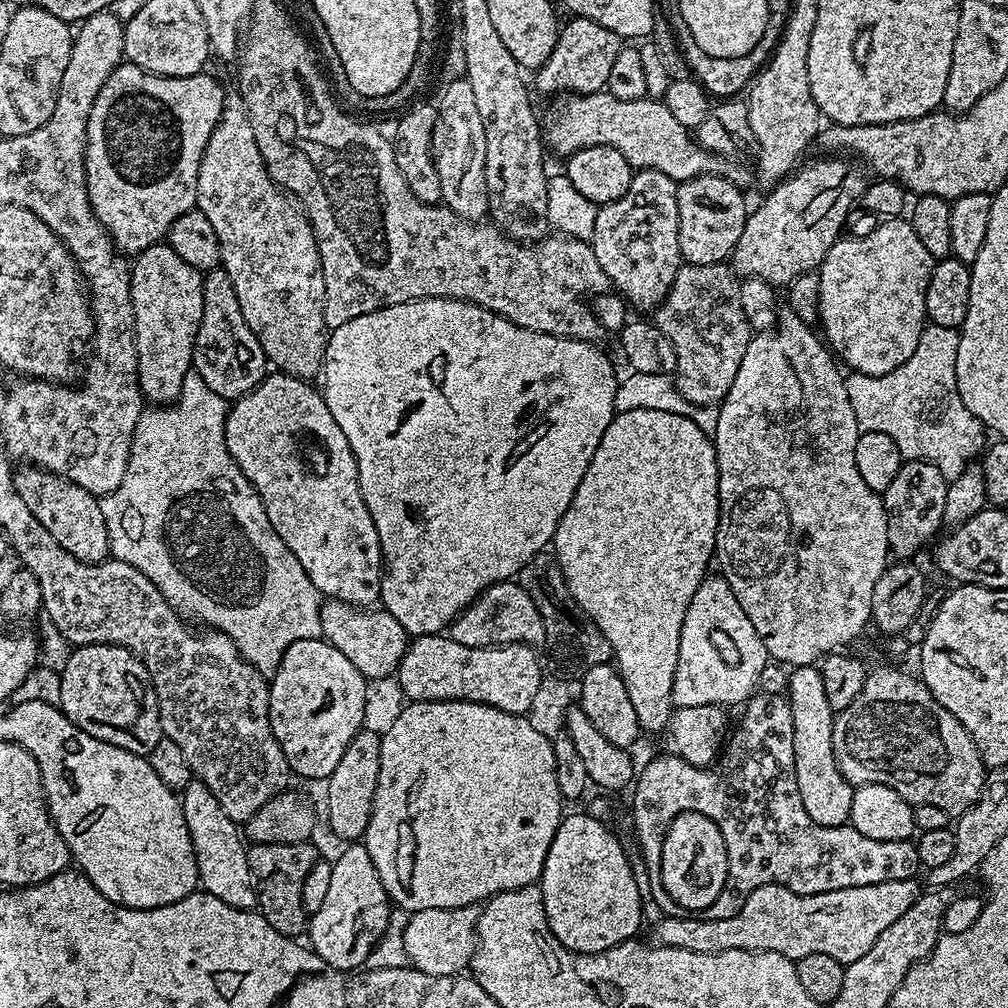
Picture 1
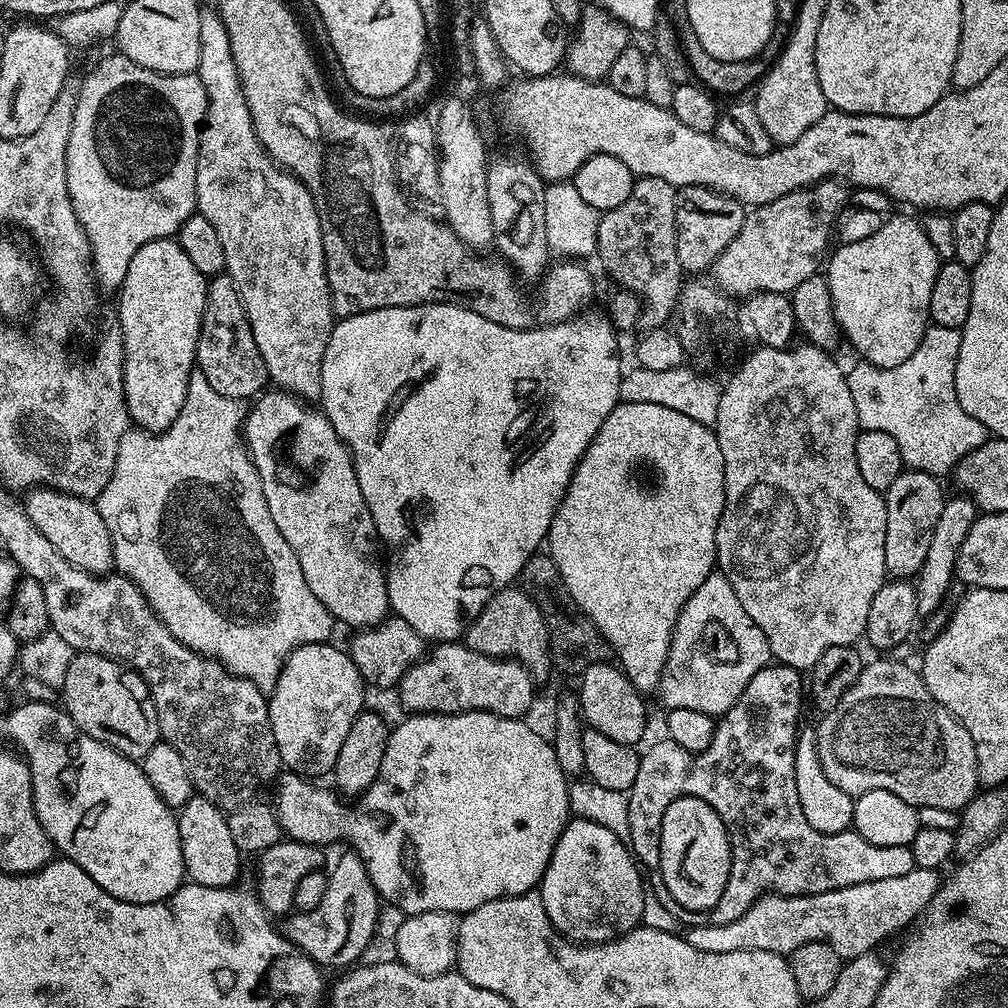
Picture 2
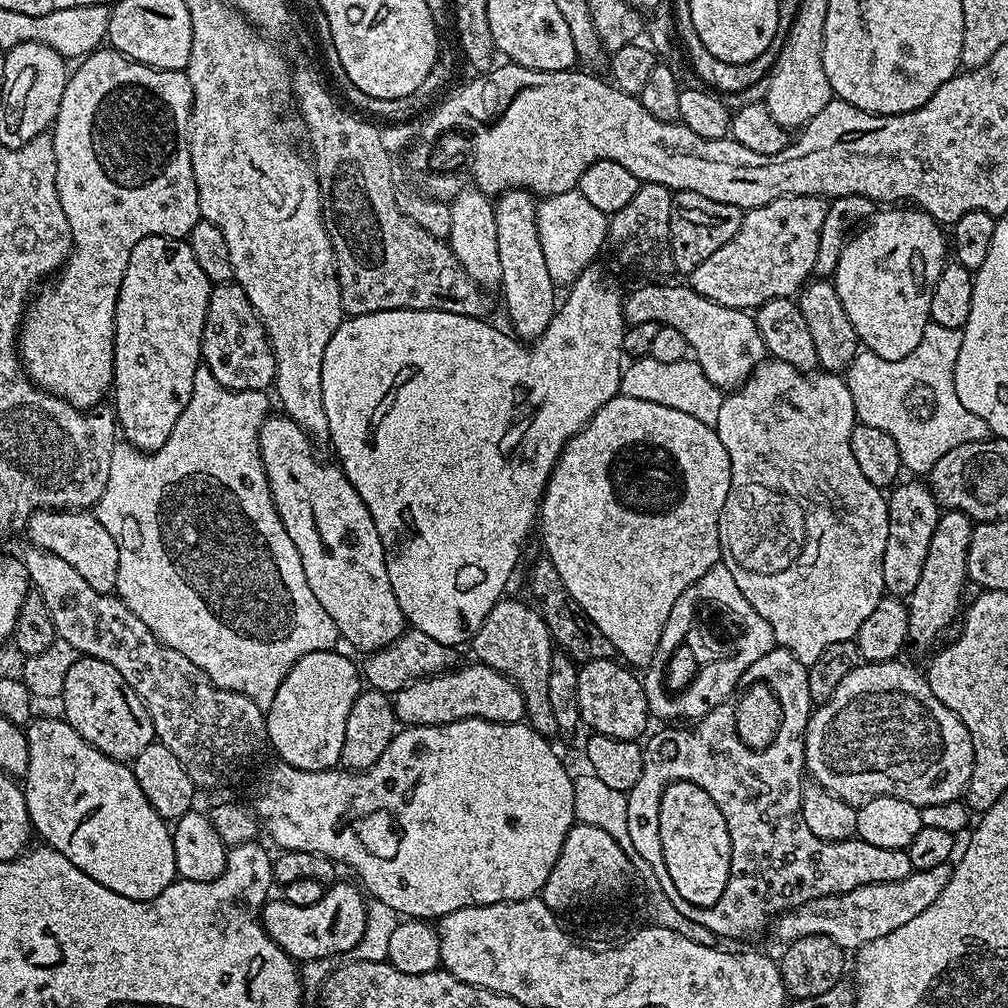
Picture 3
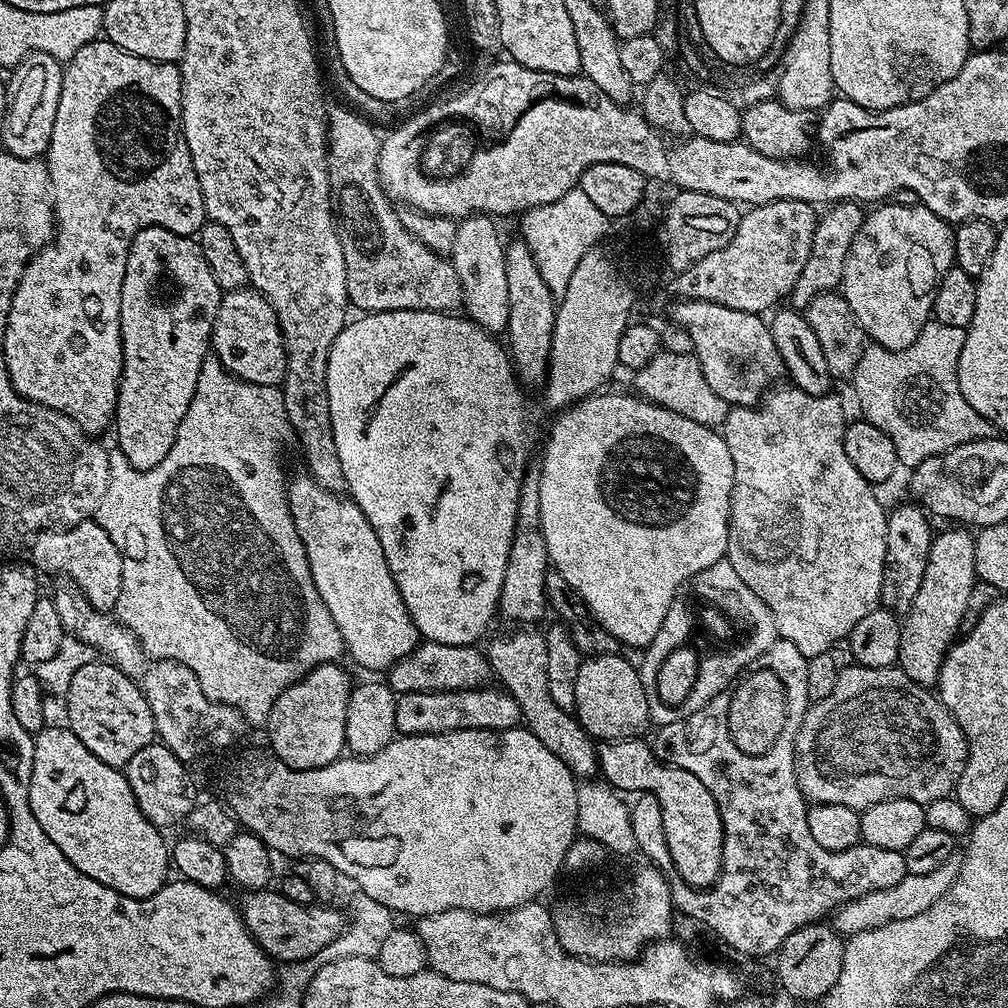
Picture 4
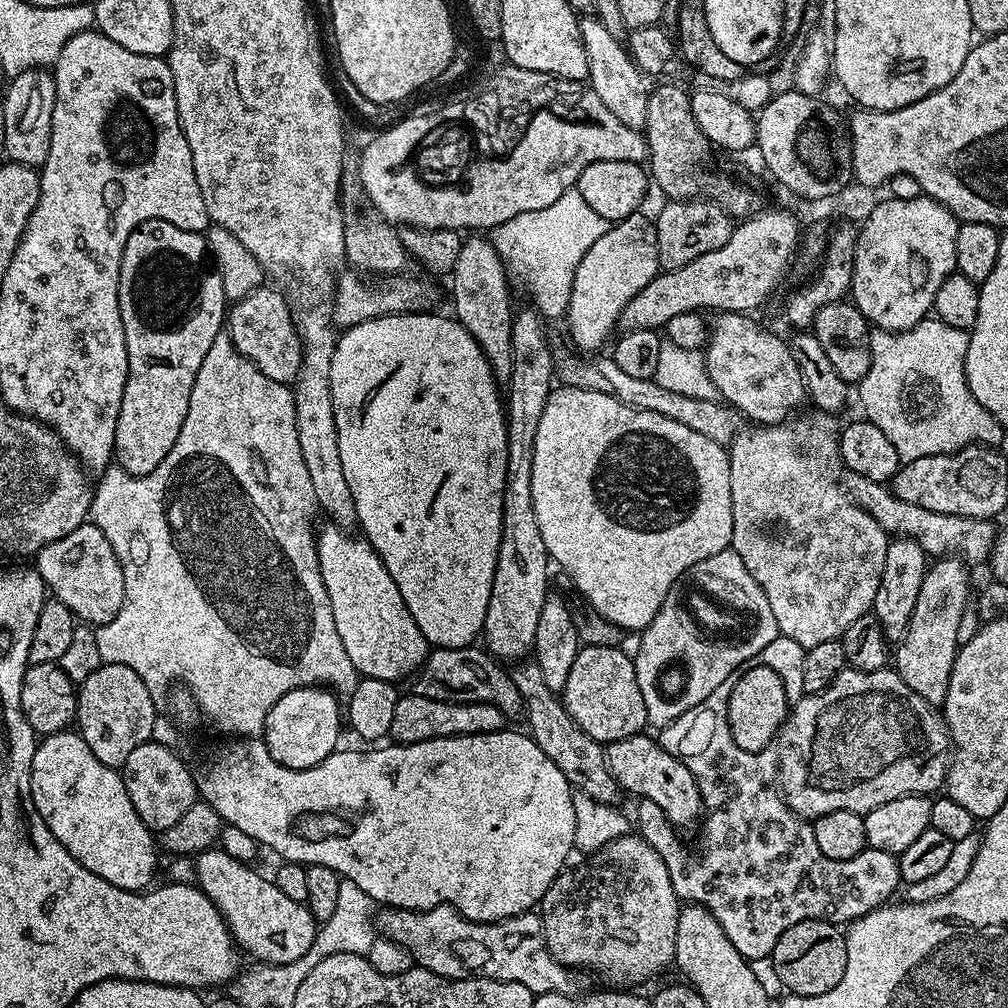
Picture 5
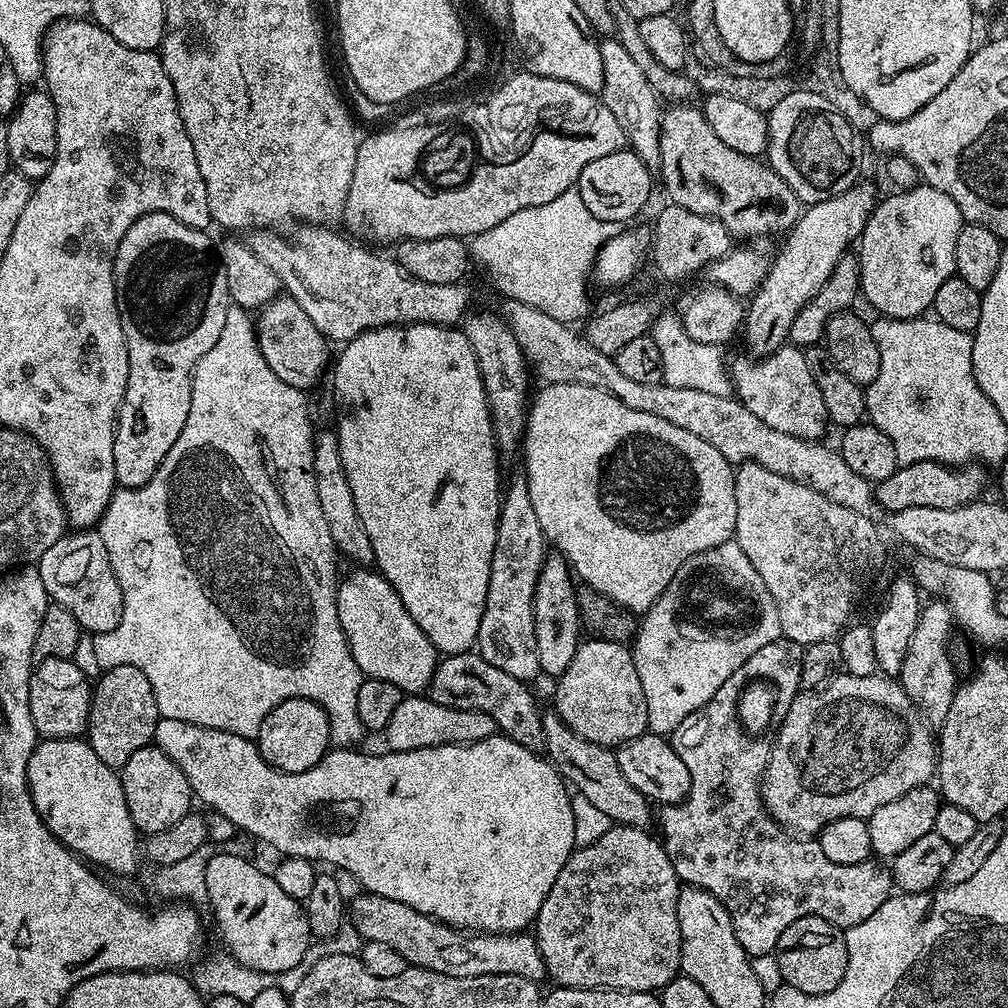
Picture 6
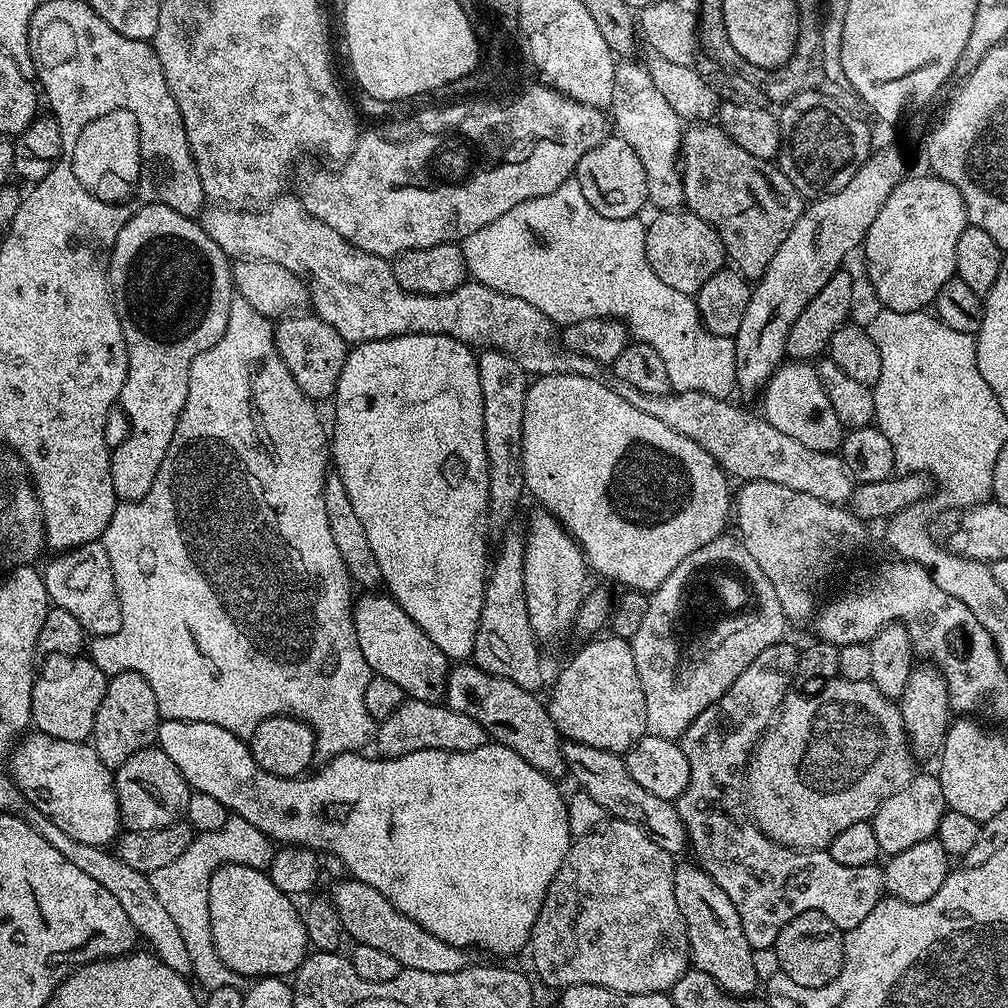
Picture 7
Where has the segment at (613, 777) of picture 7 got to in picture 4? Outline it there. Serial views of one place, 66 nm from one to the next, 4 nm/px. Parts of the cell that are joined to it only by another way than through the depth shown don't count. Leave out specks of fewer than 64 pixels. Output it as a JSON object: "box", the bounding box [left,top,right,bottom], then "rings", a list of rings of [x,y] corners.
{"box":[486,626,598,778],"rings":[[[520,626],[516,632],[508,632],[505,636],[496,636],[486,647],[488,667],[491,675],[496,676],[499,687],[509,692],[518,702],[518,710],[523,727],[528,729],[554,758],[558,758],[577,778],[592,778],[598,772],[598,748],[593,737],[580,727],[579,720],[572,712],[566,712],[554,706],[554,698],[550,698],[550,690],[546,683],[546,642],[544,632],[532,626]]]}

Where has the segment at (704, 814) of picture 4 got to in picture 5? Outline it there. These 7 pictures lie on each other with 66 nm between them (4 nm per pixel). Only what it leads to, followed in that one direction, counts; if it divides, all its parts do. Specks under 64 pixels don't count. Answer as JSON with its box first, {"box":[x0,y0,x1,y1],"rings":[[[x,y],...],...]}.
{"box":[604,734,702,829],"rings":[[[648,734],[622,738],[607,745],[604,757],[608,763],[610,774],[625,793],[633,792],[640,800],[654,802],[664,811],[664,817],[677,829],[684,828],[701,819],[702,805],[698,782],[694,782],[694,774],[674,758],[663,746],[659,739],[648,737]]]}

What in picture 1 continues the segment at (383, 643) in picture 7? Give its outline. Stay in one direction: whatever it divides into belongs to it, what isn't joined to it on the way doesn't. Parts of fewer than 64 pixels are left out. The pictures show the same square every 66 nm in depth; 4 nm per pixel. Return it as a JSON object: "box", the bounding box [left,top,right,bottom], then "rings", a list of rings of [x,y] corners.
{"box":[224,370,382,606],"rings":[[[279,370],[265,375],[263,382],[257,388],[250,390],[227,409],[224,418],[226,450],[262,498],[262,502],[266,506],[266,518],[270,518],[270,526],[274,526],[278,538],[282,538],[282,542],[286,542],[286,546],[290,546],[290,554],[294,554],[294,558],[298,558],[298,562],[302,562],[302,570],[306,570],[310,582],[314,582],[314,586],[321,597],[341,600],[357,606],[372,606],[380,599],[380,577],[382,575],[378,530],[374,526],[374,518],[370,518],[370,510],[366,510],[366,502],[362,498],[354,450],[350,450],[350,442],[346,442],[346,434],[342,434],[342,426],[338,426],[338,422],[334,422],[334,414],[330,414],[330,406],[326,406],[323,395],[317,389],[315,392],[312,387],[313,385],[309,381],[288,376]]]}

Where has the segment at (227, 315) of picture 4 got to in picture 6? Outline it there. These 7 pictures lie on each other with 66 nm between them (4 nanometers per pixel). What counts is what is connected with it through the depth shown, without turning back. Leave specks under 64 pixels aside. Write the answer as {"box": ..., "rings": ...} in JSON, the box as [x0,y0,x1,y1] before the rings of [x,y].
{"box":[254,294,330,390],"rings":[[[281,294],[271,300],[265,308],[259,309],[254,323],[256,341],[262,358],[266,358],[266,366],[270,366],[270,370],[274,370],[274,374],[278,374],[286,386],[309,390],[323,378],[324,371],[326,376],[330,368],[330,341],[318,330],[318,326],[314,326],[314,322],[310,322],[310,314],[298,306],[293,296]]]}

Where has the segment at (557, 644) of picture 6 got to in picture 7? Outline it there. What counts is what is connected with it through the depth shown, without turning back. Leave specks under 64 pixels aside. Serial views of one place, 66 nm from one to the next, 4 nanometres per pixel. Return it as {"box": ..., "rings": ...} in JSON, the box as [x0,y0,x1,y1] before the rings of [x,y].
{"box":[524,510,588,646],"rings":[[[536,510],[528,520],[528,532],[524,536],[524,593],[530,626],[541,645],[547,646],[551,640],[558,639],[571,624],[573,627],[580,615],[580,605],[584,602],[584,583],[588,576],[588,561],[578,541],[556,521],[555,516]]]}

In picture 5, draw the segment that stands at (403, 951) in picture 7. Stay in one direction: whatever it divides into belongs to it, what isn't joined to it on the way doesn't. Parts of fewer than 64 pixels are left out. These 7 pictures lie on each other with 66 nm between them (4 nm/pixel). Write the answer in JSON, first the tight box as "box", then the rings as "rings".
{"box":[374,906,581,994],"rings":[[[441,906],[430,908],[427,912],[416,912],[412,908],[381,907],[374,916],[377,933],[383,939],[398,942],[412,955],[413,965],[430,970],[439,976],[451,980],[465,980],[471,976],[490,978],[502,982],[522,982],[526,990],[534,994],[542,992],[566,992],[576,994],[581,991],[581,977],[571,968],[563,968],[550,954],[544,937],[544,923],[535,911],[523,912],[495,924],[483,924],[477,920],[468,920],[454,908]]]}

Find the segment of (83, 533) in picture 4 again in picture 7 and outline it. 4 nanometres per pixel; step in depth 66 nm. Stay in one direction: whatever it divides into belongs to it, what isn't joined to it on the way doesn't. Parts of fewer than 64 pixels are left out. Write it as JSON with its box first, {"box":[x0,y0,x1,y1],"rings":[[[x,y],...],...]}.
{"box":[42,543,122,637],"rings":[[[103,543],[83,544],[51,558],[53,560],[42,568],[49,601],[55,607],[74,614],[89,637],[114,634],[118,626],[122,626],[122,610],[114,586],[114,574],[110,570],[110,558]]]}

